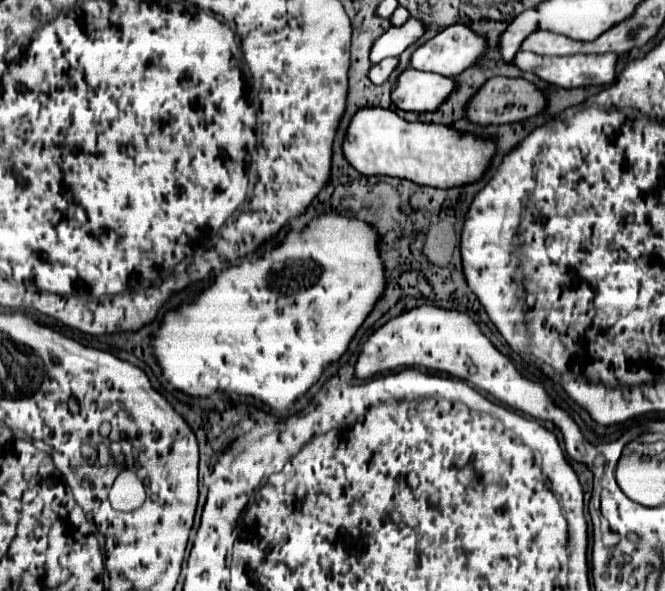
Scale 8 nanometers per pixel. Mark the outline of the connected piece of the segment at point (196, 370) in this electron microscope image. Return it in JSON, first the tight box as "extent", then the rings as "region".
{"extent":[154,216,384,408],"region":[[[322,216],[314,220],[306,232],[290,232],[276,248],[270,248],[268,254],[254,254],[242,260],[236,260],[236,264],[224,264],[214,272],[214,280],[196,296],[194,300],[182,304],[178,312],[168,312],[162,326],[160,326],[160,336],[154,338],[154,354],[158,358],[158,364],[164,372],[164,378],[178,390],[190,394],[190,396],[212,396],[216,392],[226,392],[232,396],[252,396],[262,402],[266,402],[270,408],[288,408],[292,406],[302,394],[310,390],[310,386],[320,378],[324,366],[336,358],[340,358],[360,324],[366,320],[370,314],[370,308],[380,300],[384,292],[384,272],[380,264],[380,254],[378,254],[378,232],[370,228],[370,224],[354,220],[354,218],[334,218],[334,216]]]}

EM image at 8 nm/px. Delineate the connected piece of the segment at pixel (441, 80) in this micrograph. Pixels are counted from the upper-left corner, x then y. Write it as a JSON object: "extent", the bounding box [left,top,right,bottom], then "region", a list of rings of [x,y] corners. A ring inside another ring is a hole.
{"extent":[392,70,454,114],"region":[[[404,70],[398,78],[398,86],[392,92],[392,100],[400,110],[424,114],[438,110],[452,96],[454,90],[454,78],[420,70]]]}

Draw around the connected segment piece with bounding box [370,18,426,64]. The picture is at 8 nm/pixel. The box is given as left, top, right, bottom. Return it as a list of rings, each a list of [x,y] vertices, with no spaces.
[[[410,18],[402,26],[392,26],[386,34],[382,34],[374,42],[374,48],[370,52],[370,60],[374,64],[378,64],[384,58],[400,56],[406,48],[416,44],[424,36],[424,32],[426,32],[426,24],[418,18]]]

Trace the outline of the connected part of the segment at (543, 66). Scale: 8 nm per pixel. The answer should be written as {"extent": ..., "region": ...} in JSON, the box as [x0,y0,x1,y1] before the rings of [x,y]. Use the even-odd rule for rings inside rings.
{"extent":[514,52,618,88],"region":[[[518,52],[514,64],[524,72],[534,72],[544,82],[562,86],[562,88],[578,88],[578,86],[606,86],[616,78],[618,54],[572,54],[572,56],[540,56],[534,52]]]}

